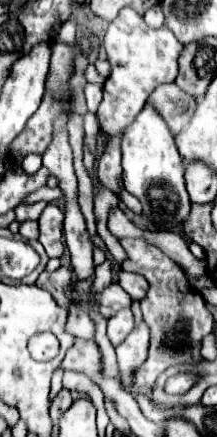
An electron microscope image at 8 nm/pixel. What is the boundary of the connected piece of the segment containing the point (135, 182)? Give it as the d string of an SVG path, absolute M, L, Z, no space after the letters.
M145 106L135 122L125 128L125 134L121 136L121 154L125 188L141 202L143 216L147 216L149 222L157 224L161 230L175 230L181 226L191 210L191 200L183 180L185 166L173 142L173 134L151 106Z

